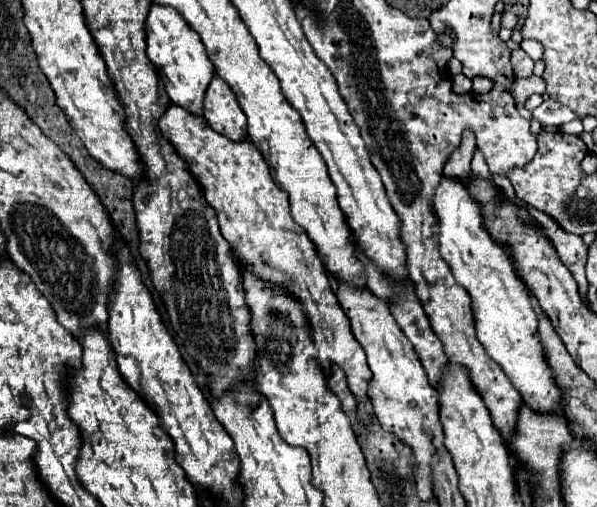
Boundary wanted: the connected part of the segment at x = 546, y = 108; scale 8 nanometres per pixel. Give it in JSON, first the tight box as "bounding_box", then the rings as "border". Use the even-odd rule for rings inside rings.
{"bounding_box":[532,99,576,127],"border":[[[546,99],[540,107],[536,107],[536,109],[532,111],[532,115],[534,115],[534,119],[540,121],[544,127],[548,127],[548,125],[560,127],[562,123],[568,123],[568,121],[576,119],[576,115],[574,115],[568,107],[556,103],[556,101],[552,101],[552,99]]]}

